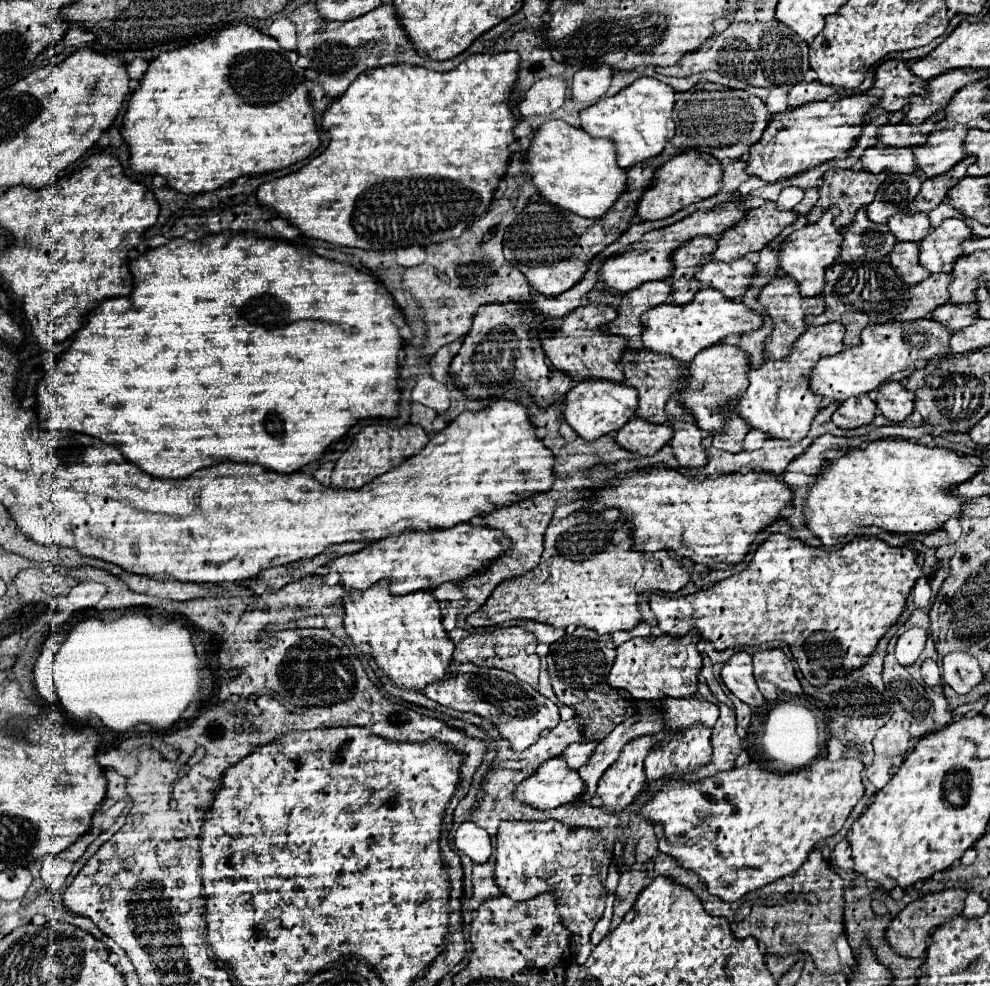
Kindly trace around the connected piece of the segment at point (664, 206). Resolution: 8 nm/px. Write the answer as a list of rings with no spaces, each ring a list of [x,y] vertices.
[[[688,151],[672,157],[666,161],[652,179],[652,185],[644,191],[644,197],[638,203],[636,215],[642,221],[656,221],[670,217],[672,213],[702,201],[706,197],[712,197],[714,193],[720,191],[720,177],[722,177],[722,167],[720,161],[708,153],[698,153],[698,151]]]

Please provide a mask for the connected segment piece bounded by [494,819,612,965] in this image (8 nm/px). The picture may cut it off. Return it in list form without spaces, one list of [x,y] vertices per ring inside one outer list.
[[[556,819],[548,821],[502,821],[496,833],[496,863],[494,863],[494,881],[504,895],[514,901],[532,899],[548,889],[554,889],[558,899],[560,915],[564,925],[572,931],[572,962],[583,965],[590,955],[592,943],[590,933],[598,919],[604,913],[604,899],[606,899],[606,875],[612,857],[606,855],[606,847],[600,835],[588,827],[572,827],[564,825]]]

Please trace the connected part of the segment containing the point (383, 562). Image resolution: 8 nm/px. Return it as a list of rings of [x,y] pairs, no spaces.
[[[460,523],[460,525],[454,525],[450,529],[404,531],[400,535],[392,535],[388,539],[374,541],[358,553],[348,553],[348,555],[342,555],[342,557],[328,561],[324,565],[324,569],[334,569],[338,573],[338,577],[340,577],[338,583],[344,587],[344,591],[366,591],[374,583],[378,583],[382,579],[390,579],[390,587],[396,587],[400,593],[412,593],[412,591],[418,591],[412,587],[418,587],[422,583],[424,583],[424,589],[420,589],[420,591],[434,589],[436,585],[446,583],[446,581],[462,581],[468,575],[484,569],[492,559],[496,559],[496,555],[504,553],[508,547],[510,547],[508,537],[502,535],[502,531],[480,527],[480,525],[470,525],[470,523]]]

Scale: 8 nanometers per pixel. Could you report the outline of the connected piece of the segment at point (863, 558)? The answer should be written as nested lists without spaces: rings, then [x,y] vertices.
[[[770,533],[770,537],[758,545],[754,559],[744,571],[686,597],[652,593],[648,605],[664,633],[686,635],[690,629],[698,629],[716,651],[740,645],[758,647],[770,641],[784,641],[792,649],[804,679],[810,685],[820,687],[836,671],[848,669],[848,663],[860,663],[864,655],[870,655],[886,629],[896,623],[910,589],[916,579],[922,577],[922,567],[916,563],[916,555],[918,553],[908,547],[890,547],[884,541],[866,535],[856,535],[842,549],[832,551],[811,547],[788,535]]]

